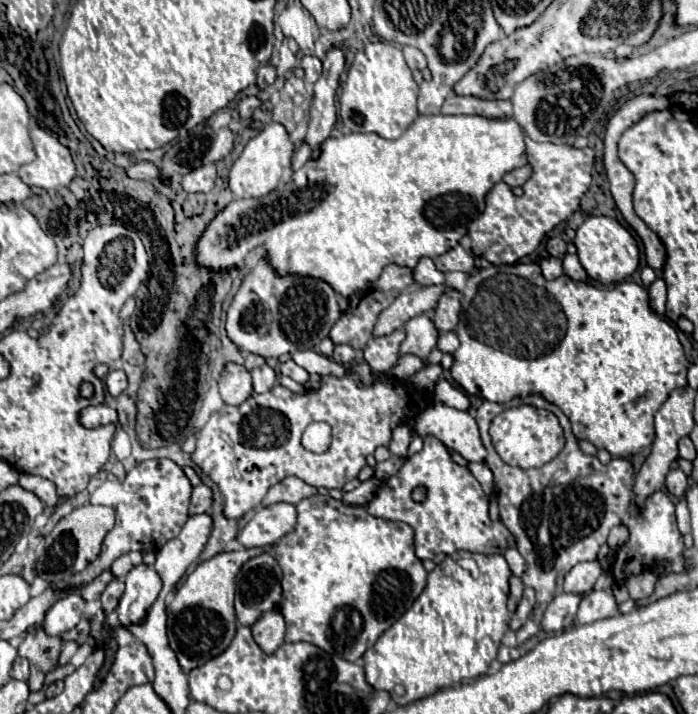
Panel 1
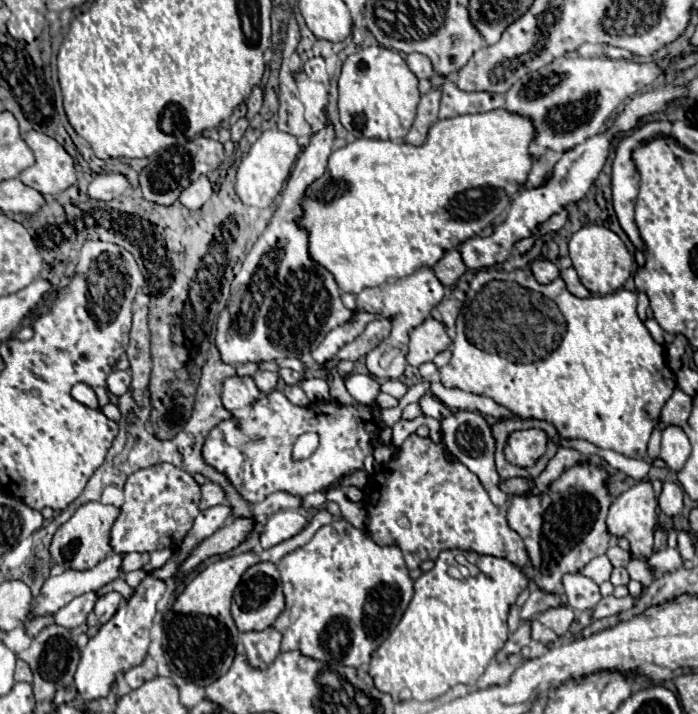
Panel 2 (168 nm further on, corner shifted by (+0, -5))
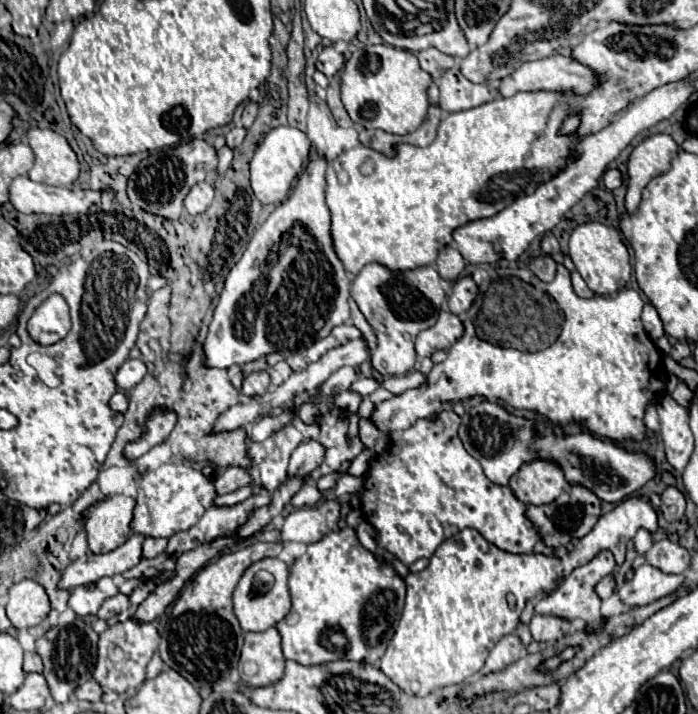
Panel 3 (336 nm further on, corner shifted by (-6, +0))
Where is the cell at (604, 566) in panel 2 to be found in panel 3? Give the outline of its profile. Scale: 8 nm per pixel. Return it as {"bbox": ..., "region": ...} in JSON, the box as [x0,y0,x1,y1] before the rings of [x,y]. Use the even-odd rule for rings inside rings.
{"bbox":[536,551,616,631],"region":[[[600,551],[590,563],[582,565],[582,567],[576,567],[560,587],[556,587],[552,593],[544,595],[538,603],[536,603],[536,613],[540,615],[556,615],[556,617],[562,617],[566,621],[574,621],[574,619],[582,619],[586,623],[586,631],[600,631],[602,629],[602,623],[604,623],[604,617],[600,615],[600,603],[602,599],[598,597],[598,593],[594,591],[596,583],[610,575],[612,569],[614,569],[616,561],[614,561],[614,555],[610,551]]]}

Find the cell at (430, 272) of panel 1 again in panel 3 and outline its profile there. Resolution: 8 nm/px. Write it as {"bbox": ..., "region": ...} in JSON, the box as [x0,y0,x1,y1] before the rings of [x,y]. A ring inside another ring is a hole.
{"bbox":[352,263,446,377],"region":[[[370,263],[356,275],[352,283],[352,299],[376,331],[378,347],[372,351],[372,367],[382,377],[406,375],[414,369],[414,337],[436,323],[444,295],[446,293],[440,287],[440,275],[430,265],[410,271],[390,271],[380,263]]]}

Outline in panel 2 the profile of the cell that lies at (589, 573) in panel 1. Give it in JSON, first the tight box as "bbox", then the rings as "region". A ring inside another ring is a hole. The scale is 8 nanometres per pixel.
{"bbox":[564,572,602,610],"region":[[[580,572],[564,576],[564,592],[566,592],[566,604],[574,610],[590,610],[596,606],[596,602],[602,598],[598,584]]]}

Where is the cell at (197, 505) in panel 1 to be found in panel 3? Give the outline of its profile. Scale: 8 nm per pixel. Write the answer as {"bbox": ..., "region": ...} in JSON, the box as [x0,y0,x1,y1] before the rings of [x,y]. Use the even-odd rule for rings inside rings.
{"bbox":[214,467,252,495],"region":[[[226,467],[226,471],[220,473],[218,479],[214,481],[218,495],[236,491],[238,487],[244,487],[250,483],[252,483],[252,475],[248,469],[242,469],[242,467]]]}

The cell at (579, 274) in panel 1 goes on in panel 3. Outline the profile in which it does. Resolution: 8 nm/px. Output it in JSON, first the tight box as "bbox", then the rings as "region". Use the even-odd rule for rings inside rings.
{"bbox":[572,271,594,299],"region":[[[574,271],[572,273],[572,287],[574,287],[574,291],[576,291],[576,295],[578,297],[584,297],[584,299],[590,299],[594,293],[586,287],[586,283],[584,283],[584,279],[580,277],[580,273],[578,271]]]}

